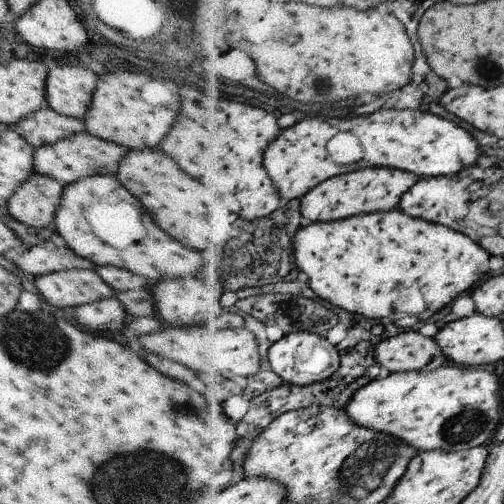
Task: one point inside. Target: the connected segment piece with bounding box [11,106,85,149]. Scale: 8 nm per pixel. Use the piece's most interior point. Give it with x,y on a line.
44,126

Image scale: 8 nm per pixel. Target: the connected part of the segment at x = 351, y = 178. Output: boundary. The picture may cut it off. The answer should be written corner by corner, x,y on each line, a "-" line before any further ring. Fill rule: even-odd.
392,166
368,167
351,173
342,173
330,177
303,196
303,216
315,223
347,219
359,214
393,211
400,208
402,196
410,188
414,188
420,179
421,176
416,173

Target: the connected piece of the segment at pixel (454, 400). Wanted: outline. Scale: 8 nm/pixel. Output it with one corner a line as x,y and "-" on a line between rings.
446,364
435,371
406,371
390,374
381,380
370,381
346,404
341,404
347,415
361,427
386,433
411,444
420,452
444,451
455,453
486,444
500,414
500,382
484,369

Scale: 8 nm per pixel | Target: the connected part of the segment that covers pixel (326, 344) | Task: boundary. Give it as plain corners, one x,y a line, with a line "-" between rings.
310,330
288,332
282,340
273,343
269,353
271,368
283,378
284,384
301,387
324,382
336,372
340,372
343,355
343,352
330,342
329,337

